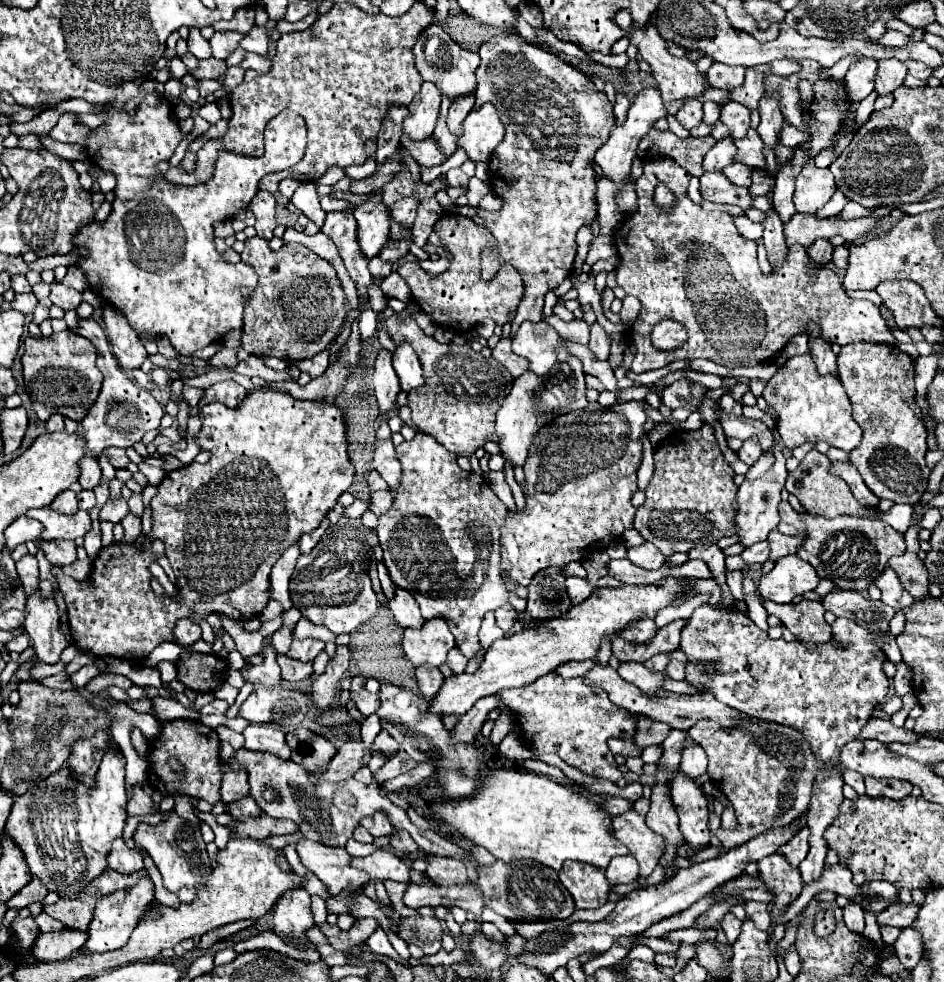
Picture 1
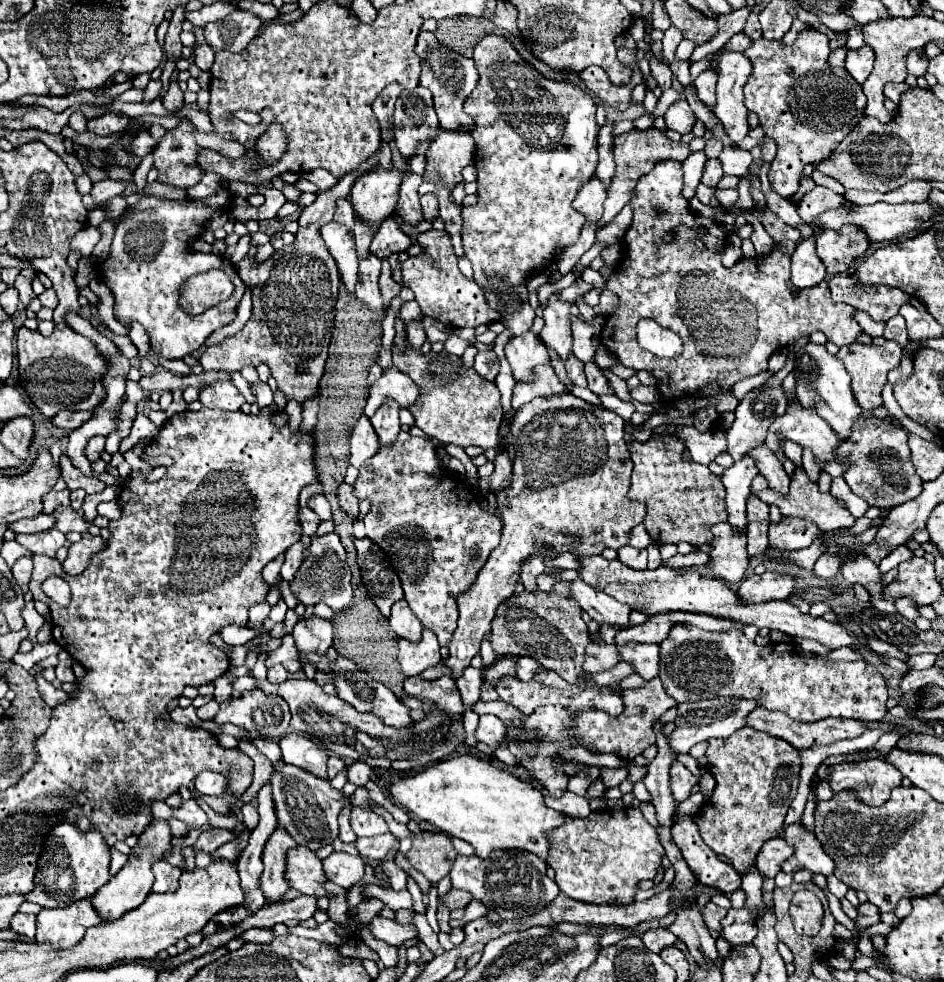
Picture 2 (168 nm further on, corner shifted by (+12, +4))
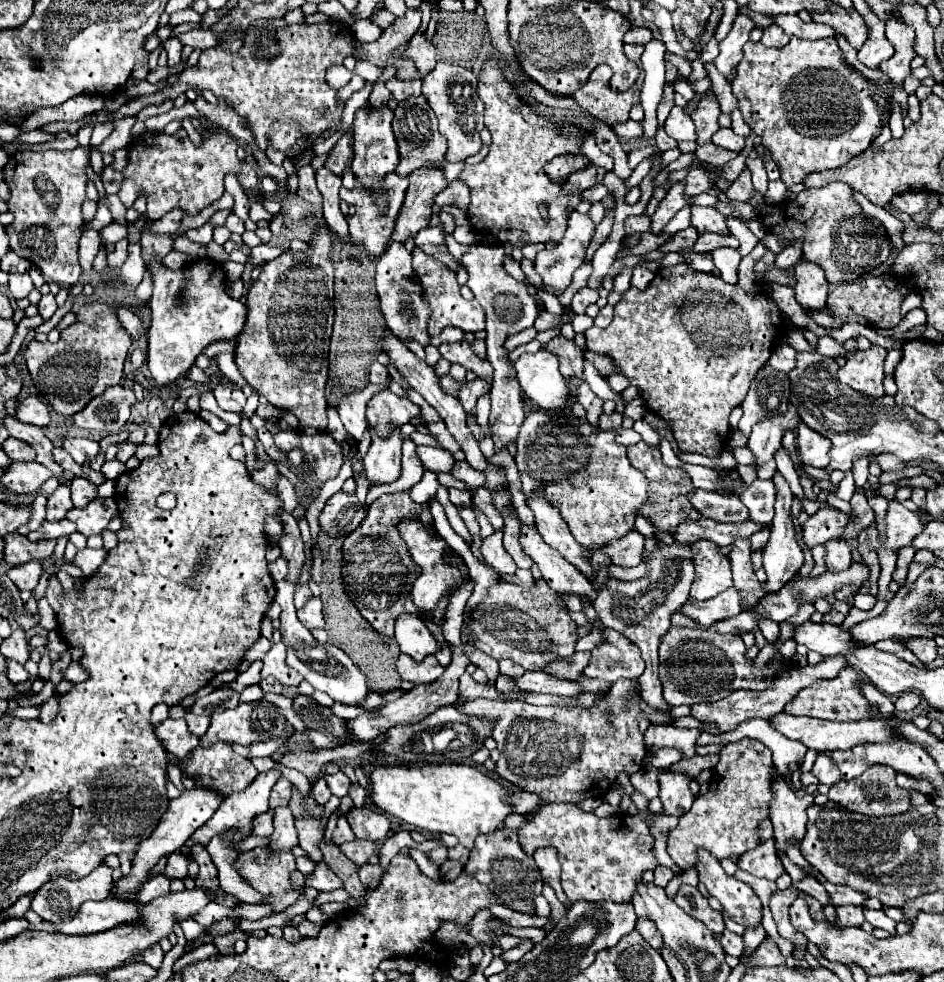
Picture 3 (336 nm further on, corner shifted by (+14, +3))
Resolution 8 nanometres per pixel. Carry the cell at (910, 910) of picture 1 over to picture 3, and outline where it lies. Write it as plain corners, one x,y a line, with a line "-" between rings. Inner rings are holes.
838,906
836,908
836,924
839,926
861,927
864,922
864,908
860,906

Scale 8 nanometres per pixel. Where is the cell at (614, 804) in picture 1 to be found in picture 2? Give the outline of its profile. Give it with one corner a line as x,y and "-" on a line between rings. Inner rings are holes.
570,791
564,793
564,797
550,797
546,793
546,805
550,809
556,809
560,813
566,813
570,817
588,817
590,815
590,807
588,807
588,801
584,797
578,797

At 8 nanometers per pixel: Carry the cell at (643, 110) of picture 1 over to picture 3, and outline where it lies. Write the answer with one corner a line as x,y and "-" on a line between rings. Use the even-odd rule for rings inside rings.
572,212
564,238
558,242
558,246
538,252
538,256
534,258
534,270
548,284
550,294
560,296
560,292
570,286
572,274
582,264
594,230
596,226
590,216

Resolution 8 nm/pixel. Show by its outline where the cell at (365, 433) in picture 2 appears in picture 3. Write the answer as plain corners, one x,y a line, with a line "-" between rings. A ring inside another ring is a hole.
388,382
386,384
368,384
364,390
358,390
358,392
352,392
352,394
344,394
338,400
340,420
344,422
346,432
354,440
360,440
364,430
368,428
368,422
366,422
366,404
368,404
368,400
372,396
380,394
384,388
388,388

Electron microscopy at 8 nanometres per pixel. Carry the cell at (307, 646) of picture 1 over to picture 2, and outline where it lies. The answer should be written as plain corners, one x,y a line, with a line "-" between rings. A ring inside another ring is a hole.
292,635
282,637
282,645
270,653
270,657
266,661
266,667
272,667
276,663
284,665
288,669
288,673
296,673
296,671
302,669
302,663
298,659
298,649
296,649
296,643
294,643

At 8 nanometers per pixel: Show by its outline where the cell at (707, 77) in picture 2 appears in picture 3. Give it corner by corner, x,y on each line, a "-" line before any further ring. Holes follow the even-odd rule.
706,98
700,102
698,110
692,114
692,122
694,122
696,132
698,132
696,144
710,144
712,142
712,134
718,132
718,128
720,128
718,116
720,116
718,100

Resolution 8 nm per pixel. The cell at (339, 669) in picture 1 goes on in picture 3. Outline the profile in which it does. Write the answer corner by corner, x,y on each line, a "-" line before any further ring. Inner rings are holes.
310,598
300,610
298,610
298,620
306,626
306,628
322,628
324,626
324,618
322,618
322,602
320,598

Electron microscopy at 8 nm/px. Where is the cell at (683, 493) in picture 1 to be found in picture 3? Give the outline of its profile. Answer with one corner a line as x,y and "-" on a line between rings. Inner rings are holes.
638,442
634,446
628,448
628,460
630,464
640,470
646,478
648,478
648,498
646,502
640,506
640,514
648,516
658,528
674,532
674,528
680,524
680,520
688,518
688,520
698,520
702,518
696,510
692,510
690,500
686,498
686,494
690,490
694,490
688,474
684,470
678,468
668,468
662,464
662,456
658,448
650,448
646,442

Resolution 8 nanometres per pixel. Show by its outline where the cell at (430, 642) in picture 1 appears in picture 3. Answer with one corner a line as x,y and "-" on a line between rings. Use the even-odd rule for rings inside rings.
400,654
398,662
396,662
396,670
402,680
412,682
416,686
418,684
432,684
444,674
444,668
438,664
438,660
434,656
416,664
412,658
406,658
406,654

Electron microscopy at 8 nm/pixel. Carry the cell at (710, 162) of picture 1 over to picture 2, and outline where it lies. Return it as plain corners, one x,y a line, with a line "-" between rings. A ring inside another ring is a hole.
694,151
686,157
686,161
682,163
684,165
684,197
686,199
692,199
694,193
696,193
696,185
700,183
700,177
702,177
702,171
704,171
704,165
706,165
708,157
704,151

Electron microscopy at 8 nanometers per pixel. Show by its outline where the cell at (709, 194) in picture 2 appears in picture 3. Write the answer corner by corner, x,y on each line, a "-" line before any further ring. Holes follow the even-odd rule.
692,206
692,226
698,230
698,234
704,234
704,232
714,232
722,236
730,234
726,226
726,216
722,216
716,208

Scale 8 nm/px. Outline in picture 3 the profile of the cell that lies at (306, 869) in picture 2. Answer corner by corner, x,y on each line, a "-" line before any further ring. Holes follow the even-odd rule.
256,848
252,852
242,852
232,866
264,896
264,904
270,904
276,914
284,912
302,896
302,892
292,890
290,882
290,870
296,868
292,852
274,852
266,856
264,848

